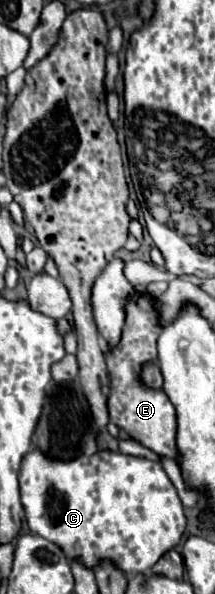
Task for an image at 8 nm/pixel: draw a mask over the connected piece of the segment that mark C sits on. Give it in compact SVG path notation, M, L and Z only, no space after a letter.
M31 448L21 460L21 504L33 534L57 544L69 560L77 558L85 568L95 568L101 560L117 564L125 574L147 572L165 552L177 546L185 532L183 504L159 462L125 456L121 452L99 450L93 456L73 460L49 460L39 448Z

